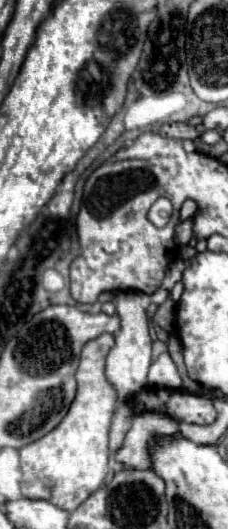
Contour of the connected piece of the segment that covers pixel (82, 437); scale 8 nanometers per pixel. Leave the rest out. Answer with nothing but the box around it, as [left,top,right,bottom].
[20,334,118,512]

